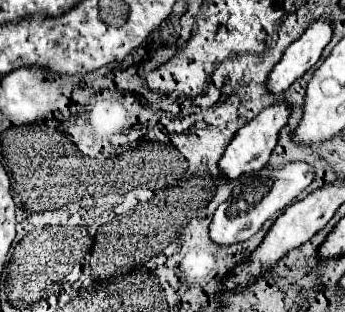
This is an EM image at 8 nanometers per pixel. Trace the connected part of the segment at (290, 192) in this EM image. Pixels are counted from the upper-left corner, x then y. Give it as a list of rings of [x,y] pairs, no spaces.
[[[292,161],[282,167],[262,167],[260,171],[244,175],[240,183],[234,187],[232,195],[216,209],[214,219],[210,223],[210,237],[218,245],[232,245],[238,241],[250,239],[256,231],[260,231],[266,219],[278,217],[314,179],[314,167],[304,161]]]

